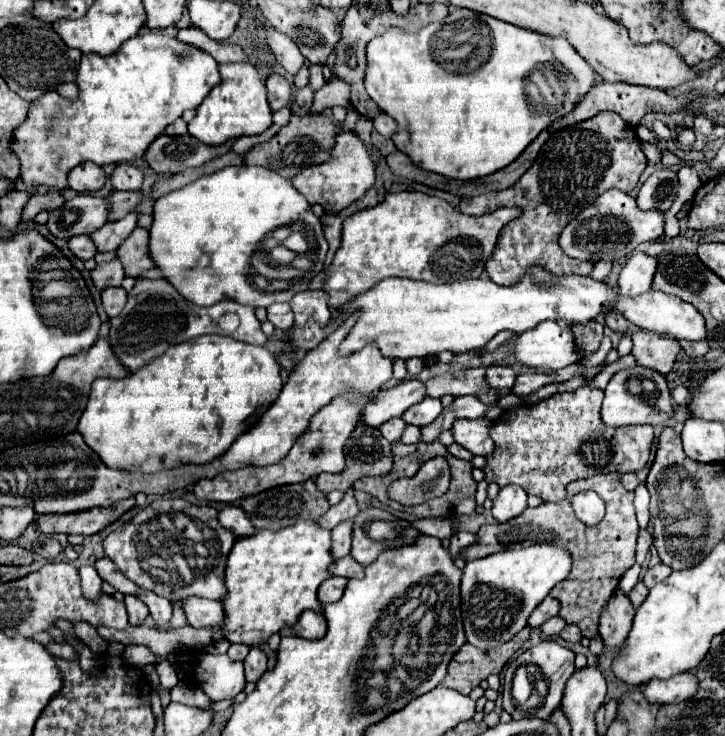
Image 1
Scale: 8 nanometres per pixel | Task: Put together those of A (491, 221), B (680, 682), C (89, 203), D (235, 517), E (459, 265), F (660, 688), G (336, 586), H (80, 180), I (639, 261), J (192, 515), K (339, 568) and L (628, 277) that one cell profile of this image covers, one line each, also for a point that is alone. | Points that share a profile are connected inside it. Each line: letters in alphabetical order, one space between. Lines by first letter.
A E
B F
C
D
G
H
I L
J
K

